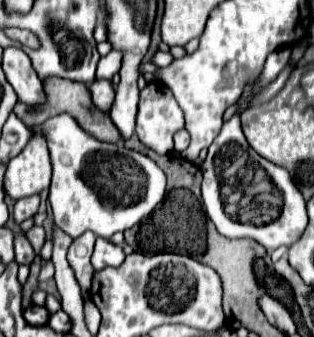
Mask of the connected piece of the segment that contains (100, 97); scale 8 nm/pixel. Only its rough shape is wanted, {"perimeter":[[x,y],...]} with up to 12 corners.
{"perimeter":[[104,79],[90,85],[94,105],[108,111],[116,91],[112,81]]}

